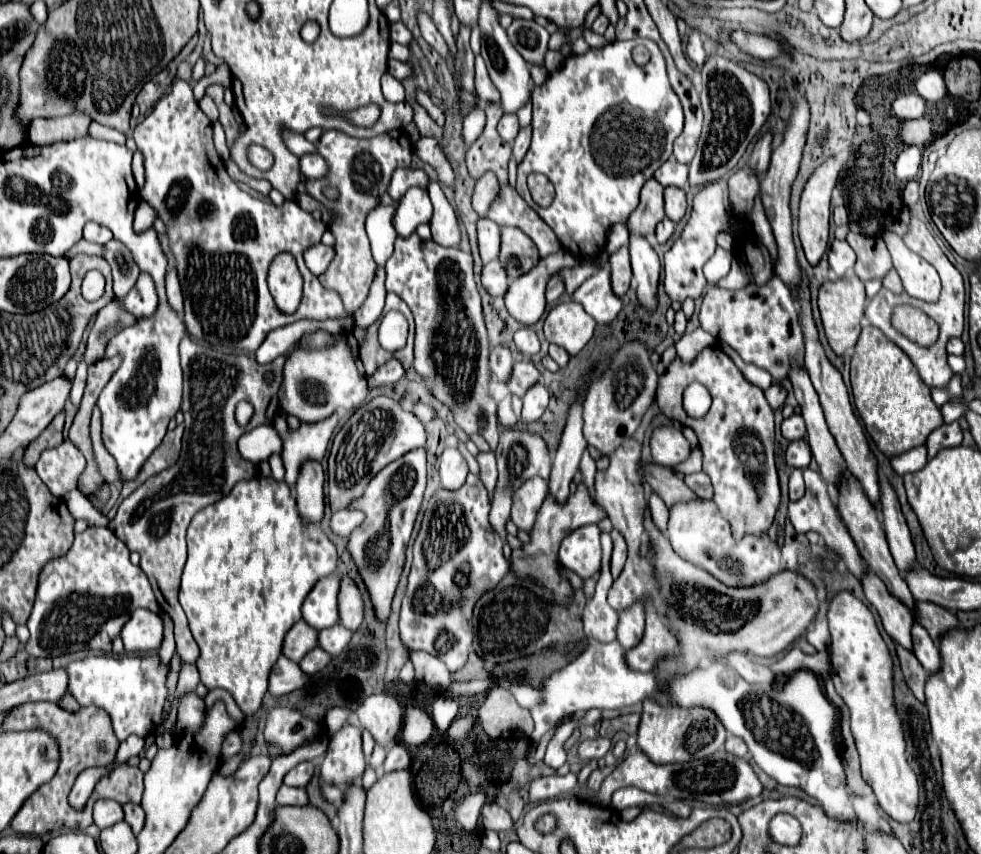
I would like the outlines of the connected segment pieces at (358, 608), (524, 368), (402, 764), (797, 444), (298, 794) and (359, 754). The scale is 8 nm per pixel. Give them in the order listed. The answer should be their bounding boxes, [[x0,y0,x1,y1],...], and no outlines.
[[341,577,365,629],[509,361,541,397],[385,743,411,771],[787,439,813,469],[277,785,309,805],[321,725,365,785]]

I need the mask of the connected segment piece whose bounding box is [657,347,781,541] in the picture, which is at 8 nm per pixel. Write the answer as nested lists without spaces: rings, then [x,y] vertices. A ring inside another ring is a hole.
[[[707,347],[689,365],[679,359],[669,365],[659,379],[657,403],[667,417],[675,417],[695,431],[703,453],[703,471],[713,483],[713,501],[729,521],[733,539],[741,541],[747,535],[765,535],[775,521],[781,489],[775,467],[773,409],[767,405],[763,391],[747,383],[735,363],[719,347]],[[691,381],[703,383],[713,397],[709,413],[701,419],[691,419],[681,405],[683,389]]]

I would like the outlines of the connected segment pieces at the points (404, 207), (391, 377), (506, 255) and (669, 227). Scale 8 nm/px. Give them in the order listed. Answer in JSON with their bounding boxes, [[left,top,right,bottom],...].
[[393,187,433,239],[369,361,403,389],[499,227,539,279],[657,219,675,243]]

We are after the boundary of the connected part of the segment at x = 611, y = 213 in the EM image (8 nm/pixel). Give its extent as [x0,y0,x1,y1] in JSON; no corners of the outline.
[515,39,683,257]

